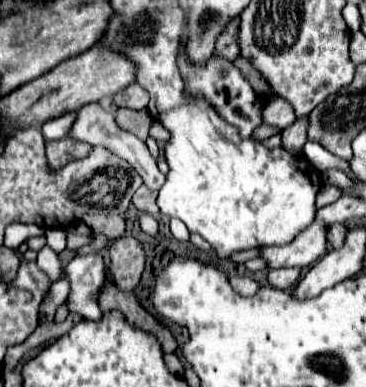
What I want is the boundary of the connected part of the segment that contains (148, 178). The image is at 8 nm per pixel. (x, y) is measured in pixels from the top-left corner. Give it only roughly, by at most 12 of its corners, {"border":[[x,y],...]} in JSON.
{"border":[[99,104],[79,110],[71,138],[103,146],[137,170],[149,190],[165,176],[137,136]]}

